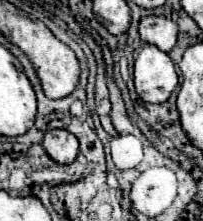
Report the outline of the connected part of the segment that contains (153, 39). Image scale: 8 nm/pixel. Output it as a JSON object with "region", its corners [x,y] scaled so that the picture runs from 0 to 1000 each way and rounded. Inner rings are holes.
{"region":[[[714,72],[685,90],[685,163],[704,190],[833,235],[872,190],[872,109],[813,72]]]}

